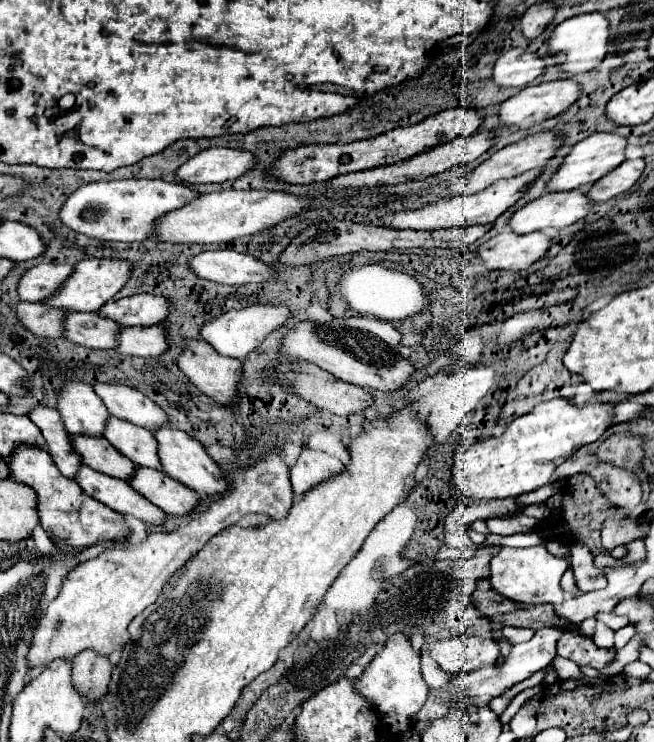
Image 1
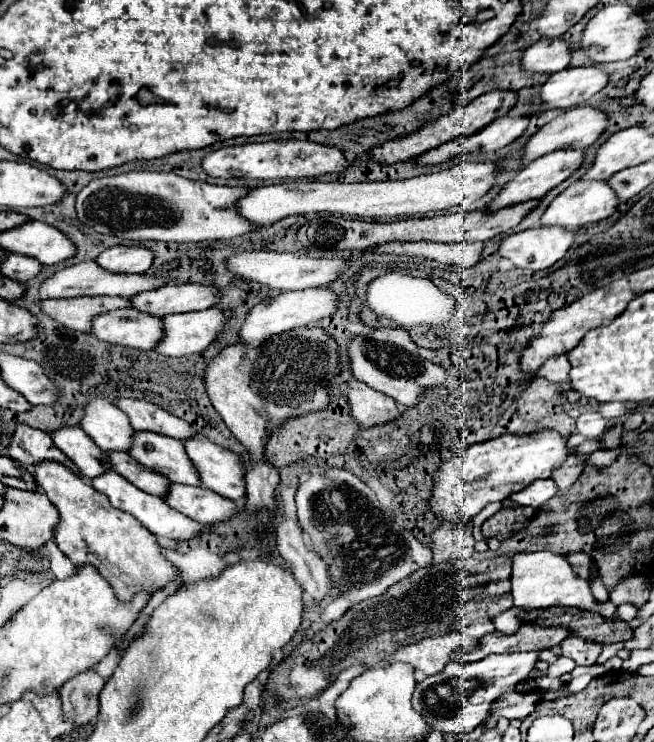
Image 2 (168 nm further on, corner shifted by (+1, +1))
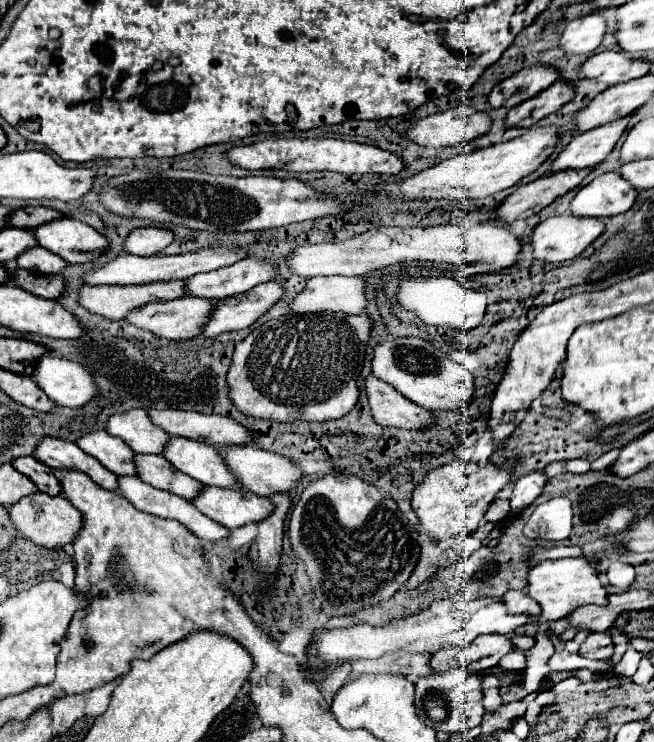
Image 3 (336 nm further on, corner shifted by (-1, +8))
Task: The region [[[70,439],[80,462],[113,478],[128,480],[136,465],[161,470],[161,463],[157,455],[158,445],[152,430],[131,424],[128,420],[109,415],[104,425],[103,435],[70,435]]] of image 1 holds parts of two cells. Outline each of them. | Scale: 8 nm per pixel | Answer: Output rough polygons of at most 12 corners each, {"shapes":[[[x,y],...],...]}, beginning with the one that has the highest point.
{"shapes":[[[109,415],[103,438],[133,464],[161,470],[152,430]],[[70,435],[80,462],[128,480],[136,464],[103,435]]]}

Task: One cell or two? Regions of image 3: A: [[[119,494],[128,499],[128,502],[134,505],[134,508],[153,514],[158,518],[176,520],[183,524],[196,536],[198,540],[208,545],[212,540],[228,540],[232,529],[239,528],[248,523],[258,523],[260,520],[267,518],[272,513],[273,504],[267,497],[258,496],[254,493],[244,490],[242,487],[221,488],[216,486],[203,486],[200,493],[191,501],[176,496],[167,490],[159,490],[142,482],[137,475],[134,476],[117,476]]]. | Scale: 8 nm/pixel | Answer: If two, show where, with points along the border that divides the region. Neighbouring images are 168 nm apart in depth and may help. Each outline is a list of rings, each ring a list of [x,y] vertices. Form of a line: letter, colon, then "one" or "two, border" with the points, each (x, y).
A: two, border (191, 500), (191, 503), (197, 509), (224, 525), (230, 531)

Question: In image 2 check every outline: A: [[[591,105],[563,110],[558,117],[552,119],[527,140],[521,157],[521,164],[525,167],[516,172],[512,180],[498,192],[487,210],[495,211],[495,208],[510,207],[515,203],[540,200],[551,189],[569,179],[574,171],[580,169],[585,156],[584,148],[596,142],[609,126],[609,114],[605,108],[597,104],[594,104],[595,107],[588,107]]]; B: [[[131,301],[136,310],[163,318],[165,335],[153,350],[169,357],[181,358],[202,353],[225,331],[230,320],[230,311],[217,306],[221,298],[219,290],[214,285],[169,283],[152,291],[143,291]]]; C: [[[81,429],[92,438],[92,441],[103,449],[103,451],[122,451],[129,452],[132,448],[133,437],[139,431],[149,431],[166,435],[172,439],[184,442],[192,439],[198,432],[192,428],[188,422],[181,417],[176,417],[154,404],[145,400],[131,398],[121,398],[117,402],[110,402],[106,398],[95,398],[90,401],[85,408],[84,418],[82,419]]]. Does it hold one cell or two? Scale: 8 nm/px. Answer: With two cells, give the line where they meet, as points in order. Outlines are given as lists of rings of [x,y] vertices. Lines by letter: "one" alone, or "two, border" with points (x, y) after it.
A: two, border (583, 149), (562, 148), (552, 150), (525, 165)
B: two, border (216, 306), (212, 305), (201, 310), (188, 312), (170, 313), (166, 314), (163, 318)
C: two, border (115, 402), (127, 416), (131, 426), (137, 431)

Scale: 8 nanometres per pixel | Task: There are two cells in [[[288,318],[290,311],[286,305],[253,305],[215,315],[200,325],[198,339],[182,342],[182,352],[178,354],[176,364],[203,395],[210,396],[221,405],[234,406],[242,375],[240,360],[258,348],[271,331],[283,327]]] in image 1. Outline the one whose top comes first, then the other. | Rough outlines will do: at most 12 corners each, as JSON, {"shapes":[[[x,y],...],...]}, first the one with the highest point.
{"shapes":[[[253,305],[204,320],[199,338],[241,360],[283,327],[286,305]],[[200,338],[182,342],[179,370],[203,395],[236,405],[240,359]]]}

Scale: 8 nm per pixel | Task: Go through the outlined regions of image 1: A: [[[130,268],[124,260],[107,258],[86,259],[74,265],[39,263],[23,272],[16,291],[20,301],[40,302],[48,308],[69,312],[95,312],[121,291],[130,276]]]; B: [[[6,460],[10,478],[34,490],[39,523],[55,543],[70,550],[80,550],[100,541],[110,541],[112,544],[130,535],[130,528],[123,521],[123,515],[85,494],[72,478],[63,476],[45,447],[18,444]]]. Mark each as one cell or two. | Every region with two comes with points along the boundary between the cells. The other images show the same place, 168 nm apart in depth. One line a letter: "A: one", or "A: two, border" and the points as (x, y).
A: two, border (74, 265), (60, 286), (40, 302)
B: one

